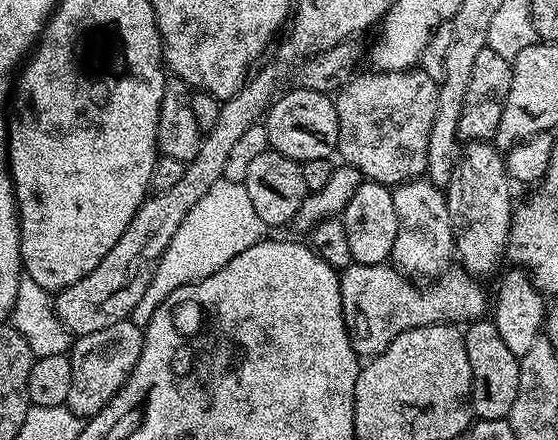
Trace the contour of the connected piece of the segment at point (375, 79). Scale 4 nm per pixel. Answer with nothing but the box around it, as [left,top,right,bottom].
[336,67,438,187]

